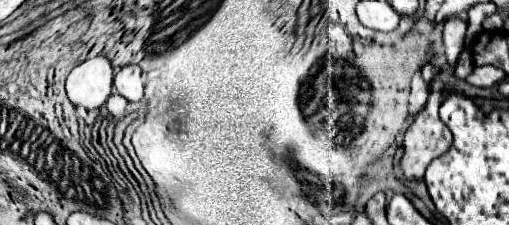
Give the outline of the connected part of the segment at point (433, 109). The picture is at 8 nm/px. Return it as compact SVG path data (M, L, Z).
M433 81L431 83L431 97L429 97L425 109L417 115L413 125L405 131L405 155L401 159L401 167L403 167L403 173L407 179L423 179L425 169L431 163L431 159L439 157L441 153L445 153L451 147L451 131L439 119L439 105L443 101L443 93L445 93L445 83Z

